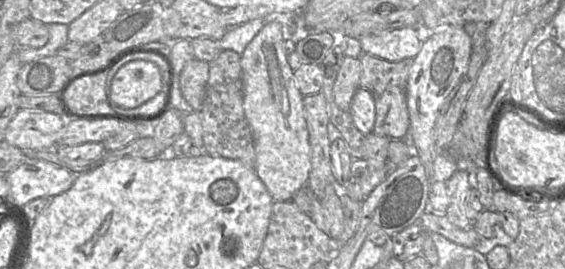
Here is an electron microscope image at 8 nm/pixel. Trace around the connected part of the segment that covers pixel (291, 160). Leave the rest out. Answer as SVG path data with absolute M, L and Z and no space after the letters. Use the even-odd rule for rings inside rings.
M270 18L241 54L243 108L255 148L255 172L271 195L273 202L285 202L307 186L311 170L310 144L304 115L303 98L294 71L287 61L284 41L291 35L290 20Z

